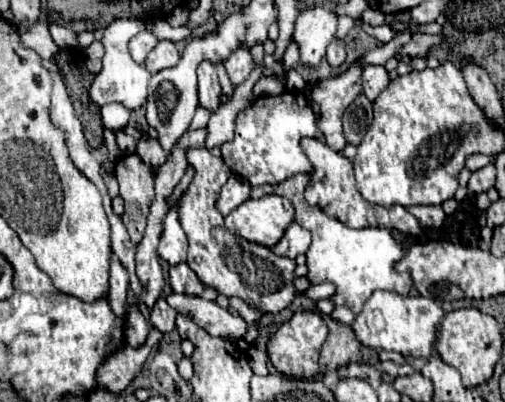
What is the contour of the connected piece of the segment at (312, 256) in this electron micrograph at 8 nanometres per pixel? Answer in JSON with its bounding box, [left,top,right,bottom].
[276,175,412,315]

